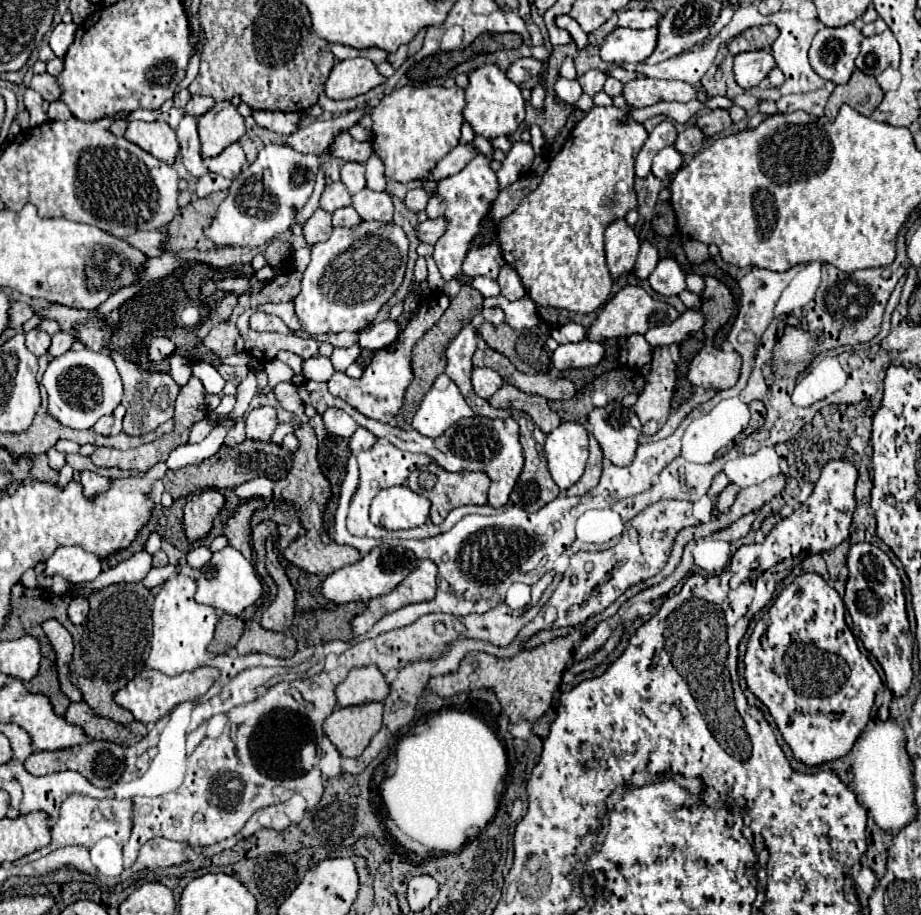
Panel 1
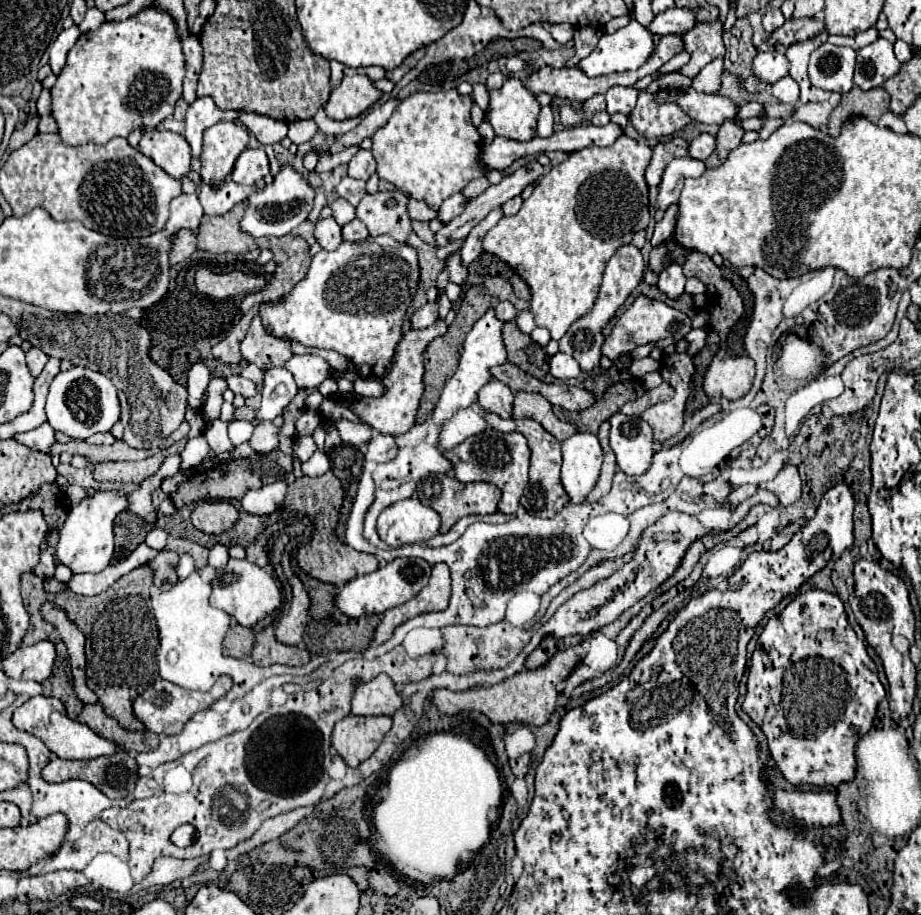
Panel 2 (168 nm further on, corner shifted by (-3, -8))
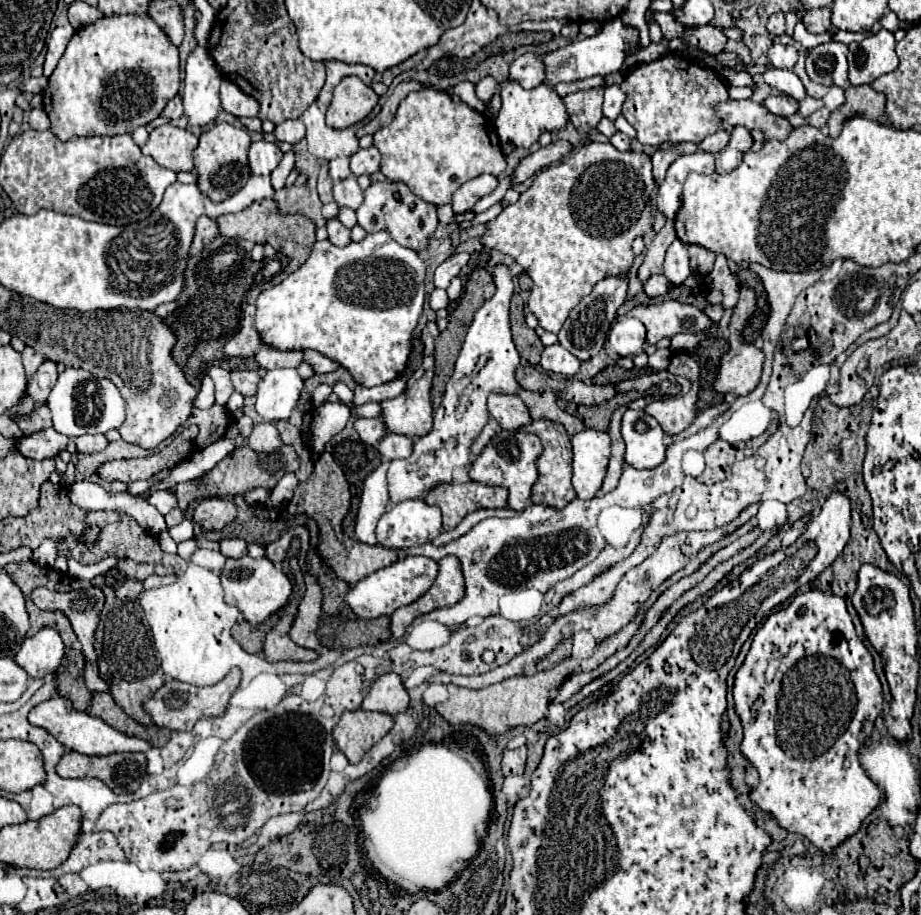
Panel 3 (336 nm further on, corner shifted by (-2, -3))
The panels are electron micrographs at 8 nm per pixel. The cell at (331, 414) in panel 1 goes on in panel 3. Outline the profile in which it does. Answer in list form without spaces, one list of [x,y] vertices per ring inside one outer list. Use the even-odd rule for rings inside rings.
[[[356,419],[354,421],[354,431],[360,435],[360,441],[368,443],[368,445],[376,445],[382,435],[386,433],[386,427],[382,423],[382,419]]]

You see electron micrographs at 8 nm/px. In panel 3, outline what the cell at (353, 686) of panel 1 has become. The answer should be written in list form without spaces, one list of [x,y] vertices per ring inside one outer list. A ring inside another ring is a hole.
[[[384,673],[372,683],[360,709],[396,715],[408,707],[408,701],[410,699],[400,677],[396,673]]]

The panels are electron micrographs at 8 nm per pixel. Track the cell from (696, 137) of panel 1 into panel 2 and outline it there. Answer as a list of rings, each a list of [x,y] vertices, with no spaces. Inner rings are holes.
[[[699,134],[691,144],[689,144],[689,156],[697,160],[707,160],[715,152],[715,136],[711,134]]]

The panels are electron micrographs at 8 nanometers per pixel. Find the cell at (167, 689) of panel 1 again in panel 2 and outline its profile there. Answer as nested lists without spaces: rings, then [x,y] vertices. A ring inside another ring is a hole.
[[[221,676],[215,686],[207,692],[195,692],[195,690],[185,690],[177,684],[171,684],[167,680],[157,680],[151,688],[147,688],[133,704],[135,716],[145,724],[147,730],[155,734],[179,734],[185,726],[185,722],[199,710],[207,710],[215,700],[223,698],[233,686],[233,680],[229,676]]]

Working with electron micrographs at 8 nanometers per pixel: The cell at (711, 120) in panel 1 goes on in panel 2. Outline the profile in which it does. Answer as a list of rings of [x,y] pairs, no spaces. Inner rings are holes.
[[[727,120],[727,122],[719,128],[719,134],[717,134],[717,150],[715,150],[715,156],[723,162],[723,160],[727,158],[727,154],[741,144],[743,134],[745,134],[745,130],[743,130],[737,122]]]

